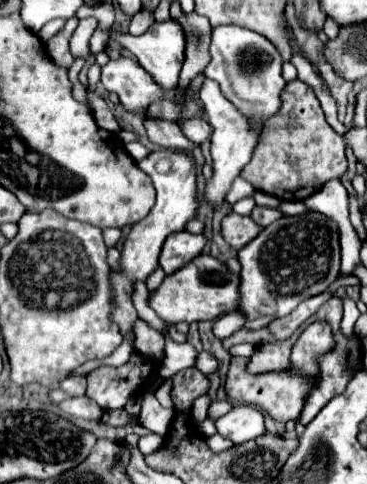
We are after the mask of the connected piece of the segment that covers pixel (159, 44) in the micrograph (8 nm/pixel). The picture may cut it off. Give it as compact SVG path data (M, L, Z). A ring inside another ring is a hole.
M168 19L168 21L162 21L162 23L156 21L144 35L138 35L138 37L134 37L130 33L118 33L110 27L108 37L114 39L120 47L128 49L138 59L138 63L150 75L154 75L154 79L162 87L170 89L170 87L178 85L178 75L180 75L180 69L182 69L182 59L184 59L184 49L186 49L186 33L184 33L184 27L176 19Z

